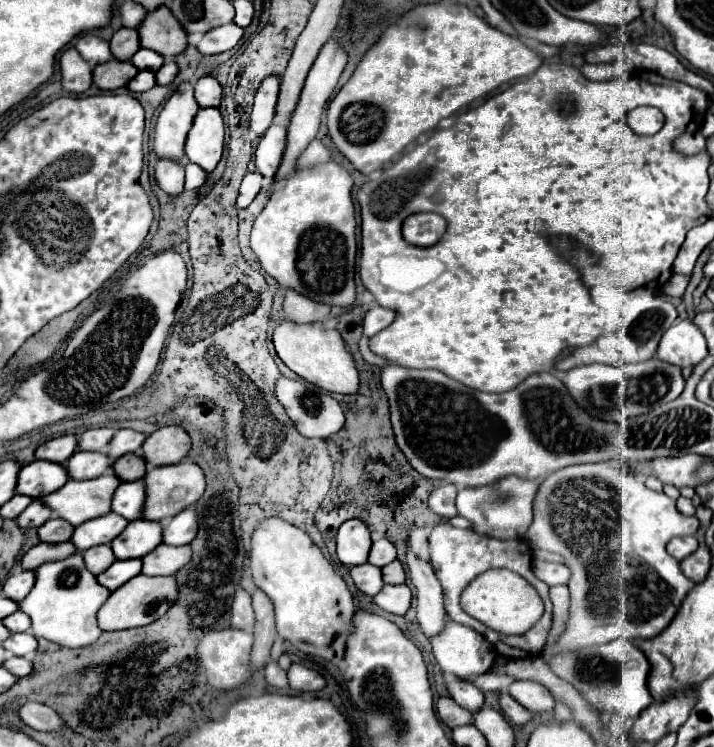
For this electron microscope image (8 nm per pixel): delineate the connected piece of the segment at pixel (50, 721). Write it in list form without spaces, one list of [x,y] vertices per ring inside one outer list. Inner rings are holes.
[[[24,703],[18,709],[18,717],[20,721],[24,721],[28,727],[36,731],[58,731],[64,727],[56,711],[52,711],[52,707],[42,705],[42,703]]]

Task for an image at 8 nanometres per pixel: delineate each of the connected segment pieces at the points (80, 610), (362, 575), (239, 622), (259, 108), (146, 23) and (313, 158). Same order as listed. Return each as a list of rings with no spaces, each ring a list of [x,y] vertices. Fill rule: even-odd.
[[[72,553],[66,559],[60,561],[48,561],[36,569],[36,581],[32,591],[26,595],[24,601],[20,601],[20,609],[32,619],[30,633],[34,637],[44,637],[52,643],[58,643],[62,647],[86,647],[96,643],[100,637],[100,627],[96,623],[96,613],[102,607],[102,603],[110,597],[110,591],[104,589],[100,583],[96,583],[96,577],[86,569],[82,561],[82,553]]]
[[[370,563],[356,565],[356,567],[350,569],[350,575],[352,575],[352,579],[354,579],[354,585],[356,585],[362,593],[366,593],[366,595],[370,595],[370,597],[374,597],[374,595],[384,587],[382,571],[380,571],[380,567],[376,567],[376,565],[370,565]]]
[[[240,585],[236,587],[234,601],[232,601],[232,627],[244,627],[248,631],[252,631],[254,627],[252,599]]]
[[[268,77],[260,85],[260,91],[254,99],[254,109],[250,115],[250,133],[254,137],[262,137],[266,129],[272,125],[272,117],[276,113],[276,101],[278,101],[278,77]]]
[[[164,5],[150,11],[136,31],[140,35],[140,47],[152,49],[162,57],[174,57],[188,45],[186,31],[180,23],[176,23],[176,17]]]
[[[314,139],[314,141],[304,149],[304,153],[300,155],[300,163],[298,163],[298,167],[310,167],[310,165],[314,165],[314,163],[328,161],[328,159],[330,159],[328,149],[326,149],[318,139]]]

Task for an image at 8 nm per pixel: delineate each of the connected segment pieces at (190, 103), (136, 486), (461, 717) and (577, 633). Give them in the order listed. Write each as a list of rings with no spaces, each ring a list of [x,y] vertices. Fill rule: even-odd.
[[[180,83],[178,89],[164,103],[156,121],[154,151],[158,157],[180,159],[182,163],[186,163],[184,139],[190,131],[196,111],[198,103],[194,99],[194,85]]]
[[[140,479],[122,481],[112,495],[112,511],[134,521],[140,519],[140,507],[144,507],[144,483]]]
[[[440,697],[438,703],[436,703],[436,711],[438,711],[440,719],[442,719],[450,729],[472,723],[472,713],[466,711],[464,707],[460,707],[458,703],[454,703],[454,699],[450,699],[450,697]]]
[[[620,463],[572,465],[544,479],[534,499],[534,521],[528,543],[536,549],[560,553],[572,569],[570,619],[558,643],[544,653],[544,659],[556,651],[608,643],[616,637],[650,639],[662,633],[678,613],[688,591],[696,585],[682,573],[680,563],[666,553],[666,545],[672,537],[694,535],[698,527],[696,517],[680,515],[674,499],[648,489],[640,479],[624,471]]]

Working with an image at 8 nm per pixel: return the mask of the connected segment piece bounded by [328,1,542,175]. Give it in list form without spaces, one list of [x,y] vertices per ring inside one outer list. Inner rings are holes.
[[[440,1],[408,11],[398,23],[388,27],[378,43],[364,55],[350,81],[328,105],[328,133],[340,153],[364,175],[384,167],[418,135],[436,129],[438,121],[486,97],[502,83],[532,75],[542,65],[540,55],[518,37],[510,37],[490,27],[482,17],[464,5]]]

